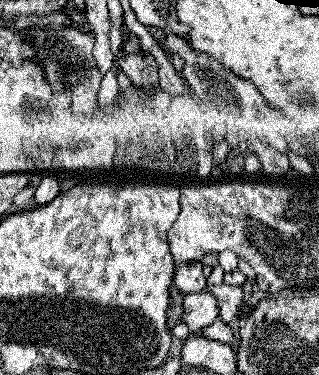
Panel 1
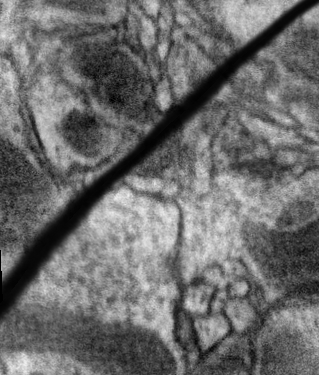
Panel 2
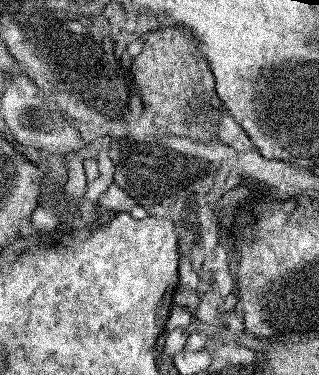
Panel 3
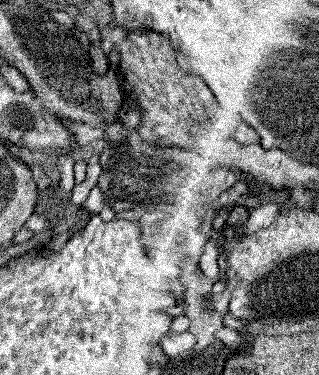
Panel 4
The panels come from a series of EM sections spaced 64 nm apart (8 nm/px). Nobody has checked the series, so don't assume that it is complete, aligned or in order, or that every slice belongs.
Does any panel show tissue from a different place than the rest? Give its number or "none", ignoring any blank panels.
none

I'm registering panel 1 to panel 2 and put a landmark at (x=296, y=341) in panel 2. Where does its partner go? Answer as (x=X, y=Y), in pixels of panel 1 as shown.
(x=285, y=336)

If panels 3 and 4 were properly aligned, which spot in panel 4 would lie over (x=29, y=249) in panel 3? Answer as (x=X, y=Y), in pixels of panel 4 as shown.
(x=20, y=254)

